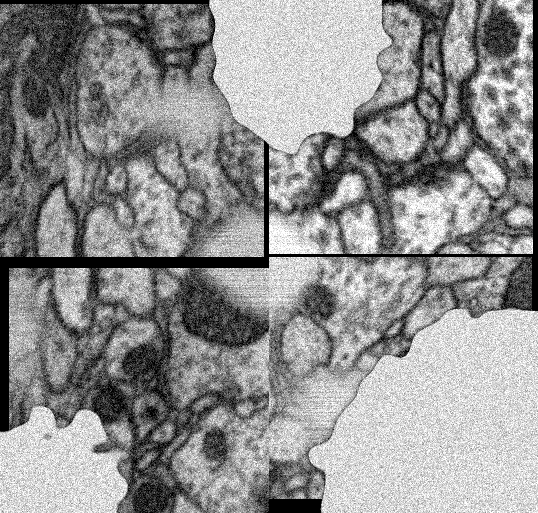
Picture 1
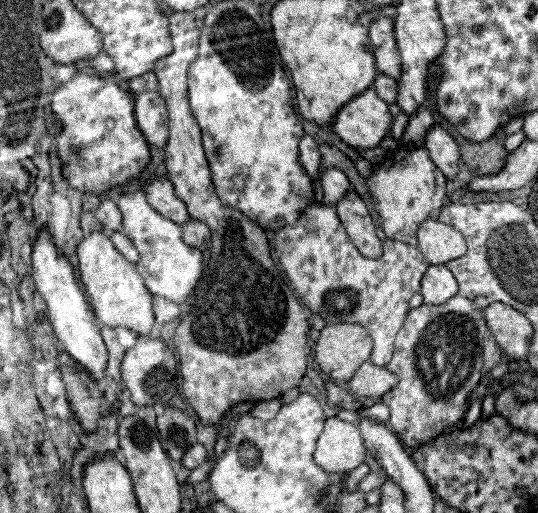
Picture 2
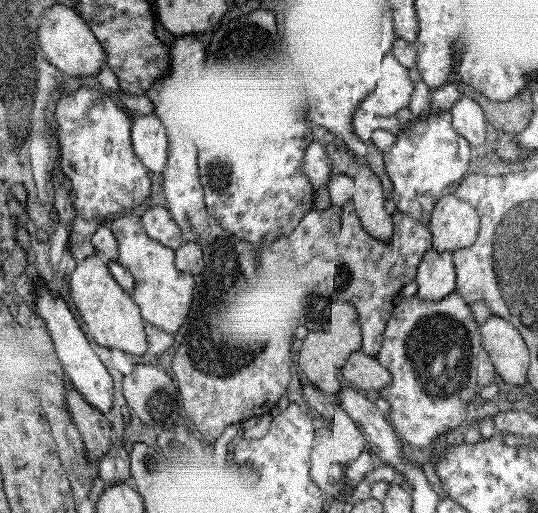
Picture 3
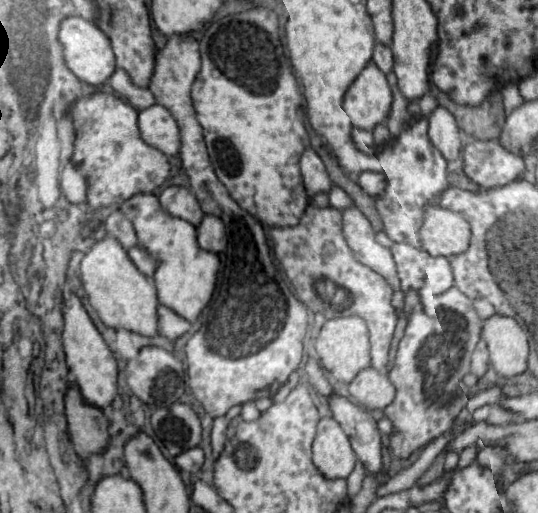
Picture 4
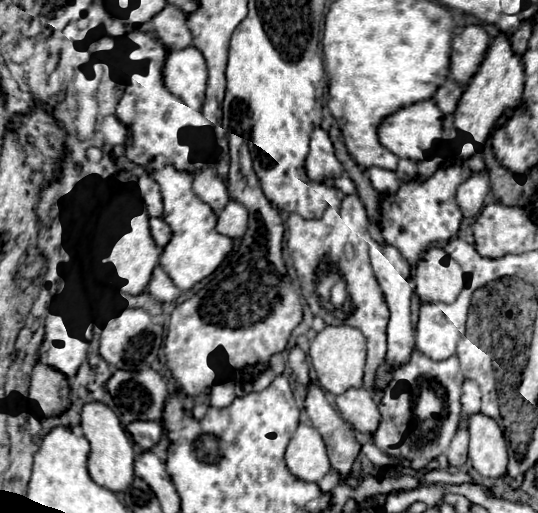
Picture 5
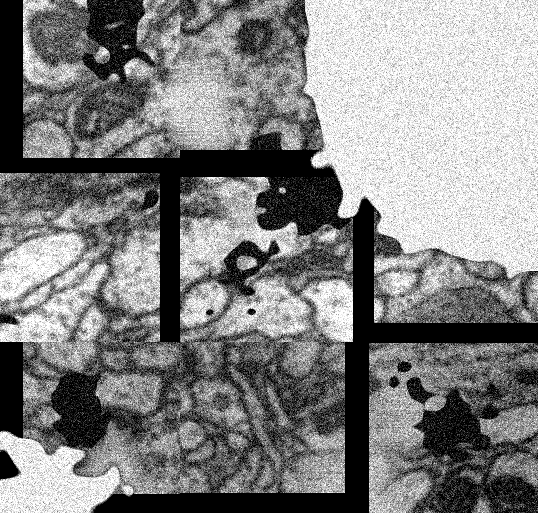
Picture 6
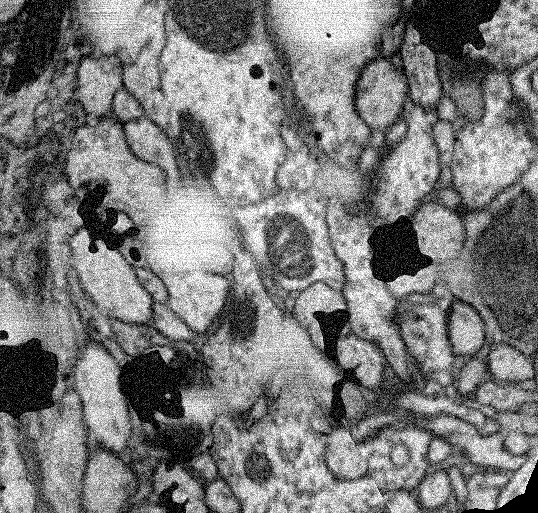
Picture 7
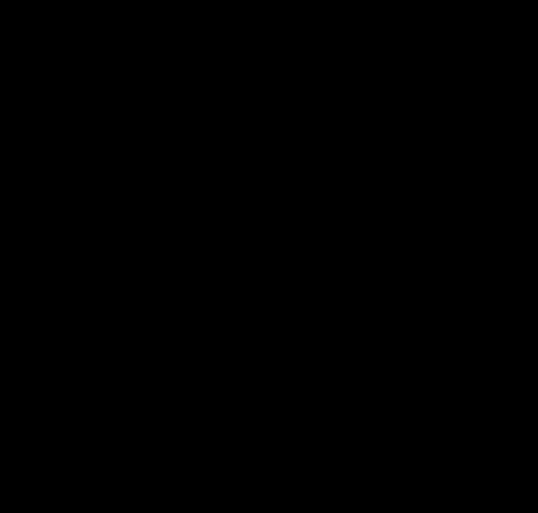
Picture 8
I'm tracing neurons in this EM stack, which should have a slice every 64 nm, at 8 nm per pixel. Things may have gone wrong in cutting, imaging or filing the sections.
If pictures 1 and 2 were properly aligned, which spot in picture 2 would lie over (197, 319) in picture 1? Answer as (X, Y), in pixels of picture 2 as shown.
(202, 334)

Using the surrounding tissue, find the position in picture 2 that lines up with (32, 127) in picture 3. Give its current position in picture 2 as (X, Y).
(35, 115)

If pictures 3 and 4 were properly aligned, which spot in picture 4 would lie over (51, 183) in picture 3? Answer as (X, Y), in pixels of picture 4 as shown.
(59, 180)

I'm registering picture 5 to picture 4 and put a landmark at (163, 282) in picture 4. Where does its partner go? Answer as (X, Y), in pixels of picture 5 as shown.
(168, 250)

